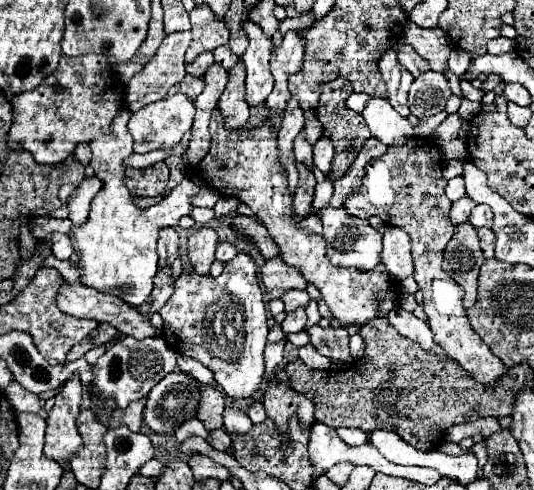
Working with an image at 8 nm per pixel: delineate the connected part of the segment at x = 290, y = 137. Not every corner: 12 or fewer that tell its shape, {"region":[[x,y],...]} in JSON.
{"region":[[289,101],[279,129],[279,161],[295,193],[293,141],[303,129],[303,109]]}

